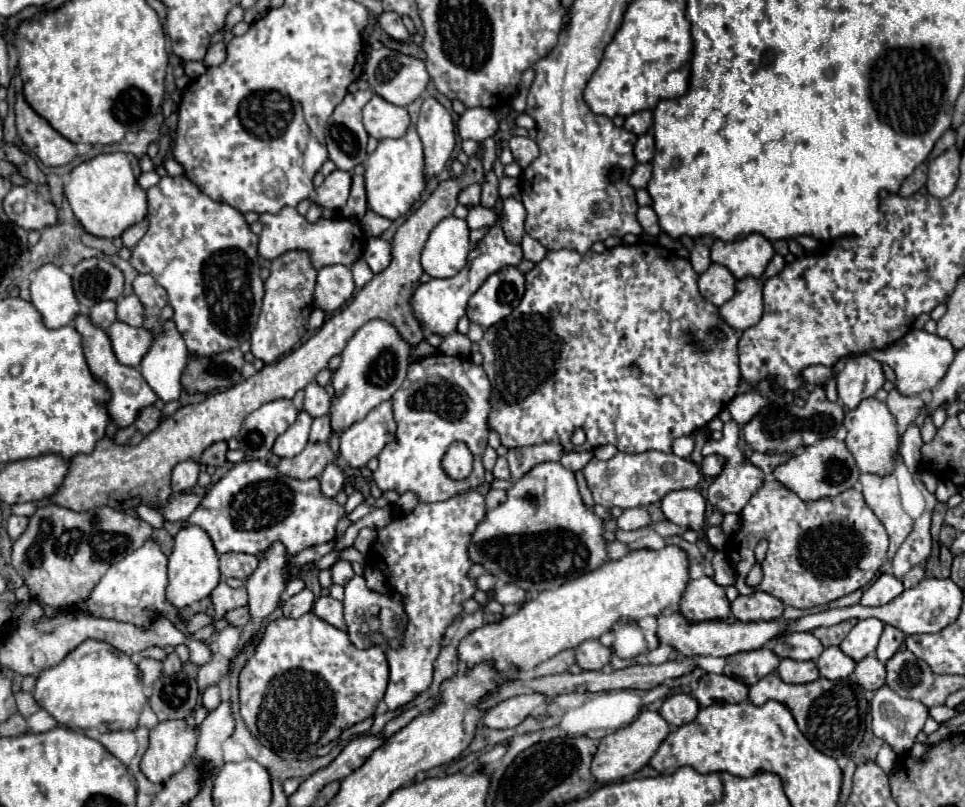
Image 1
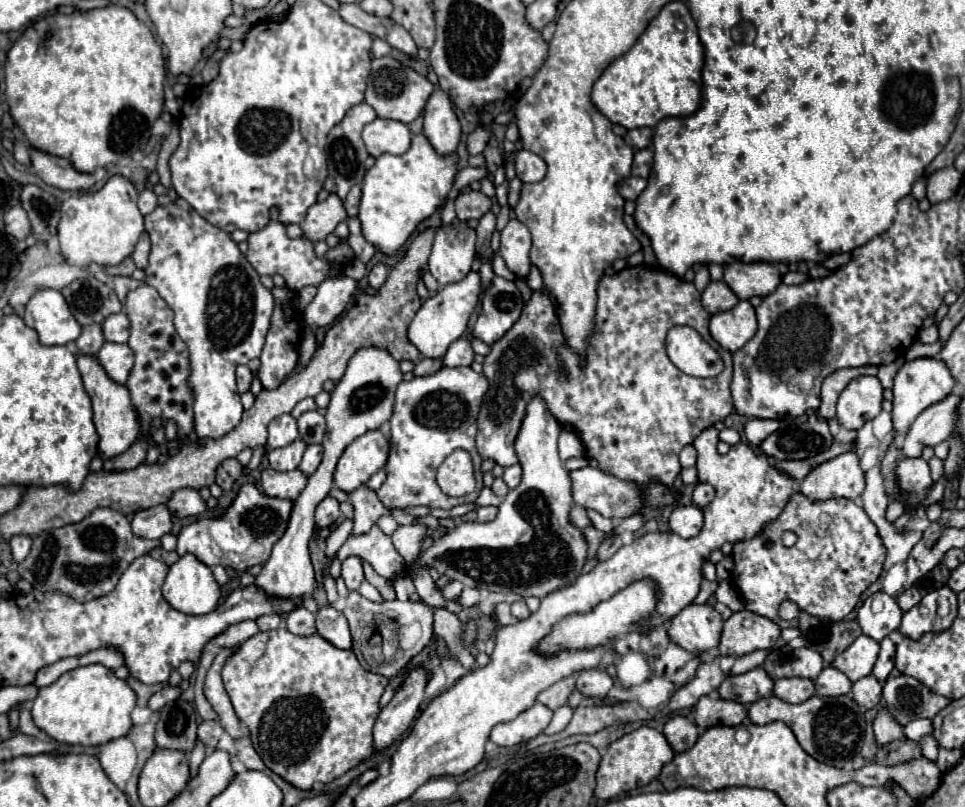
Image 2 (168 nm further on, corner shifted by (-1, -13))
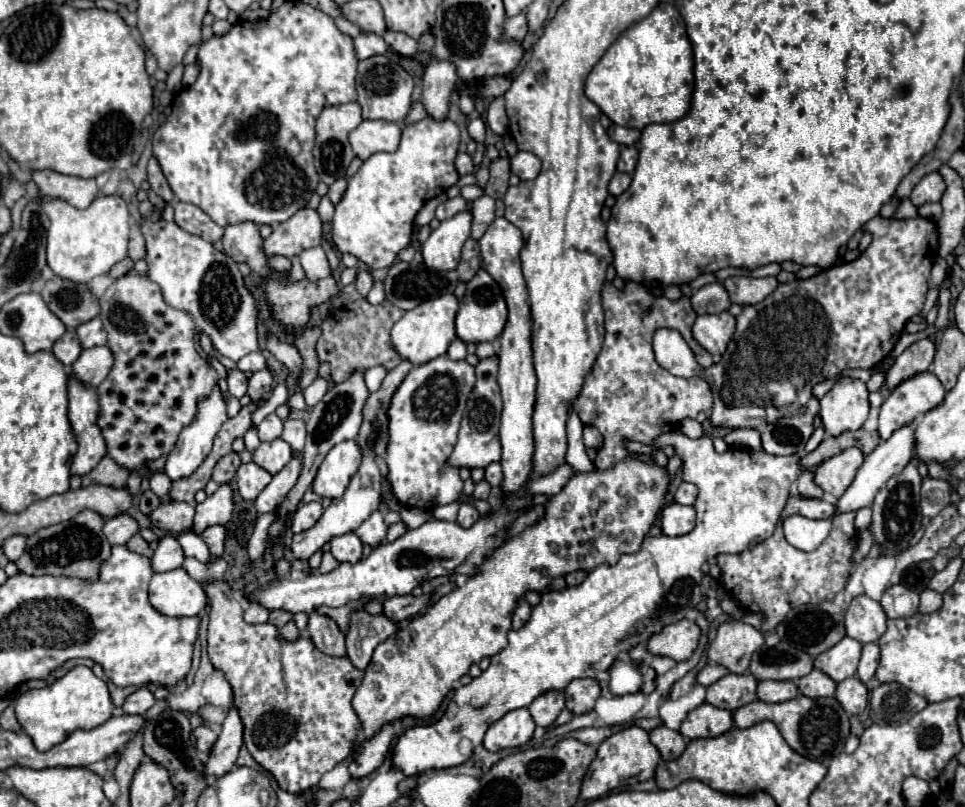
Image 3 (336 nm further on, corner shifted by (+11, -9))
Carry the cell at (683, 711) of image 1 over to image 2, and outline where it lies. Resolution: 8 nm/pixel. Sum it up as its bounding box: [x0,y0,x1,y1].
[663,714,699,752]

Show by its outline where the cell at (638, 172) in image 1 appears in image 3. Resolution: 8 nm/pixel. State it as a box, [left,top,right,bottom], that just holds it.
[609,172,631,196]

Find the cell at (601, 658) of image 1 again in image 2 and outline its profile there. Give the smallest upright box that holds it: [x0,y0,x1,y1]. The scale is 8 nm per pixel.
[575,670,613,700]

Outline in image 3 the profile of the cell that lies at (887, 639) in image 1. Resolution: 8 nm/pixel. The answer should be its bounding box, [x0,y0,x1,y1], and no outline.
[857,644,879,682]

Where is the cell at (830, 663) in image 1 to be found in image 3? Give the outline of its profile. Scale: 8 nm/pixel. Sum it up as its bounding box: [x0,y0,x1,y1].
[795,670,837,698]

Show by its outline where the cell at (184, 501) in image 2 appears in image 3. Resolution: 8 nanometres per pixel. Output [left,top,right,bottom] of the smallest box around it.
[151,502,195,532]

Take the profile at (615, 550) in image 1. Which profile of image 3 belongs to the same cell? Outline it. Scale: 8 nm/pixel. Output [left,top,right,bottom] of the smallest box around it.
[393,430,801,776]

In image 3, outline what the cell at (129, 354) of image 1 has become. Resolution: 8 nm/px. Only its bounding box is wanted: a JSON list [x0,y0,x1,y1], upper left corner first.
[69,346,113,388]

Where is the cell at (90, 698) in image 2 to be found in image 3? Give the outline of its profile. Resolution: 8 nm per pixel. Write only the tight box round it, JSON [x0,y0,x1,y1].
[15,666,113,752]

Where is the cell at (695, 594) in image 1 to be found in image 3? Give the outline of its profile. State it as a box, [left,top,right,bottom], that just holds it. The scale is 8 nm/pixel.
[647,620,701,662]

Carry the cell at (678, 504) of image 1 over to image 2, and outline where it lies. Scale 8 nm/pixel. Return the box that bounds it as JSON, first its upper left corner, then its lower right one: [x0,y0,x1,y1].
[669,504,703,538]

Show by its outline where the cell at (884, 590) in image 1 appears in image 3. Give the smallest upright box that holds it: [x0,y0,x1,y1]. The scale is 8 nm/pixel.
[845,596,887,644]

